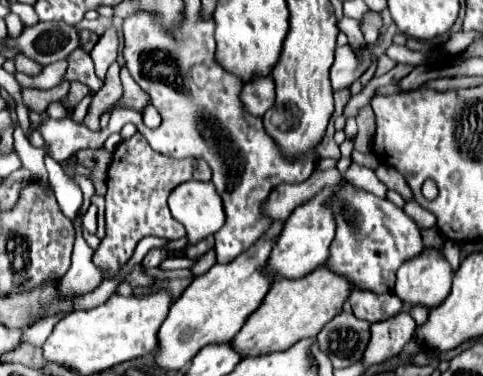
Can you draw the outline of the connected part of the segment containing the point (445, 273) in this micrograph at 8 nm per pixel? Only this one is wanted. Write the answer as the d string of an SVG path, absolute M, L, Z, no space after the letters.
M423 248L423 252L419 256L409 258L399 266L395 294L403 298L405 306L423 304L427 308L433 308L433 306L441 304L441 300L447 298L447 294L451 290L451 278L453 278L453 270L451 270L451 264L447 262L447 258L435 248Z

